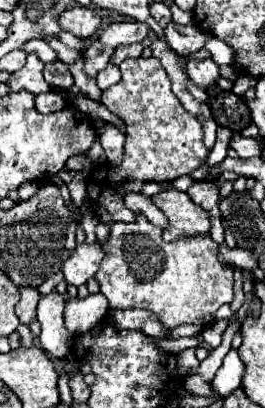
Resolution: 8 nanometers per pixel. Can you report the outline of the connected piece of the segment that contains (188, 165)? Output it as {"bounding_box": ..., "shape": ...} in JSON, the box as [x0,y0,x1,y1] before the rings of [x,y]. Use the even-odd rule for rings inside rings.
{"bounding_box":[86,57,210,223],"shape":[[[150,57],[150,59],[126,59],[120,63],[120,71],[122,71],[122,79],[108,87],[106,91],[102,91],[102,103],[126,123],[126,143],[124,143],[124,157],[116,167],[98,167],[92,175],[88,183],[88,195],[86,201],[90,203],[94,215],[102,221],[102,223],[132,223],[136,219],[134,211],[126,209],[124,205],[123,193],[127,190],[122,190],[122,187],[108,186],[104,191],[100,191],[104,185],[122,185],[122,183],[162,183],[162,181],[174,181],[180,175],[190,175],[192,171],[196,171],[202,163],[206,163],[210,149],[204,147],[202,143],[202,123],[198,123],[198,119],[194,119],[194,115],[182,111],[182,103],[178,103],[178,97],[172,93],[170,89],[170,79],[166,75],[166,71],[162,71],[162,65],[158,63],[158,59]]]}

